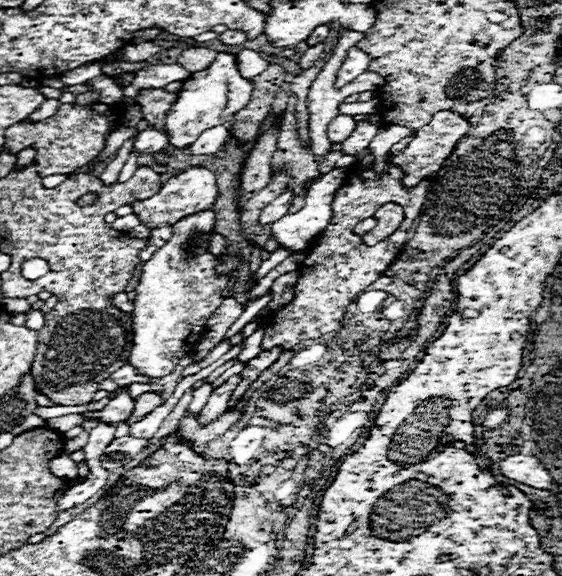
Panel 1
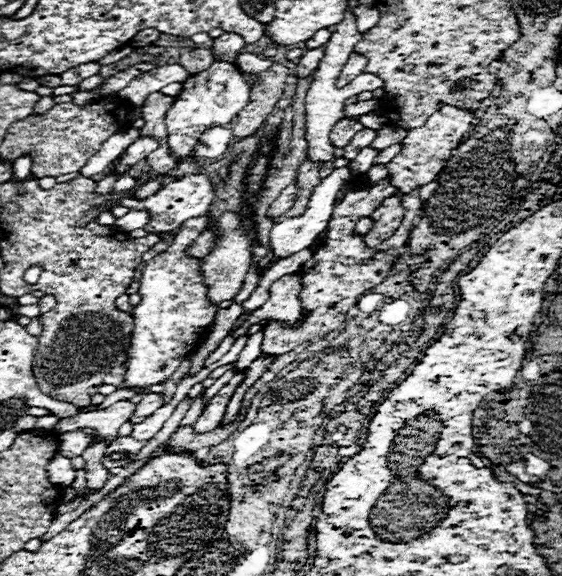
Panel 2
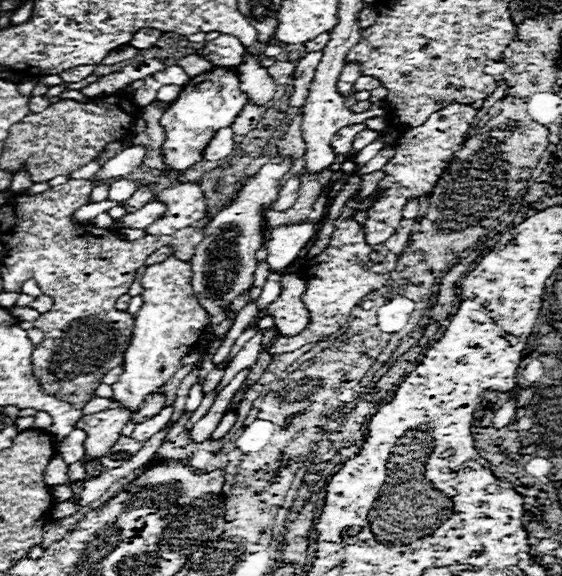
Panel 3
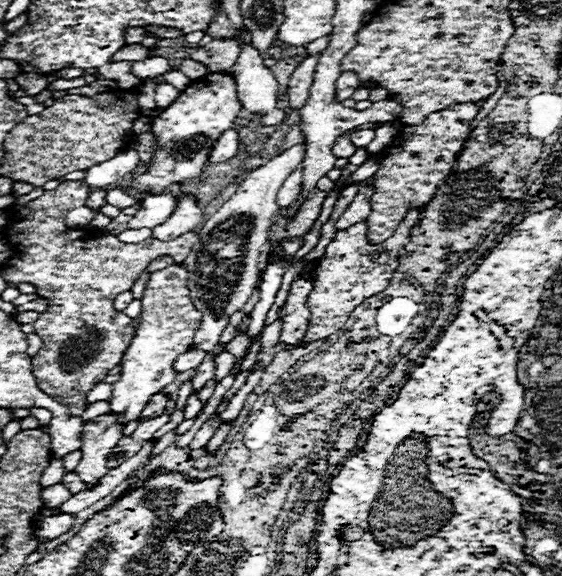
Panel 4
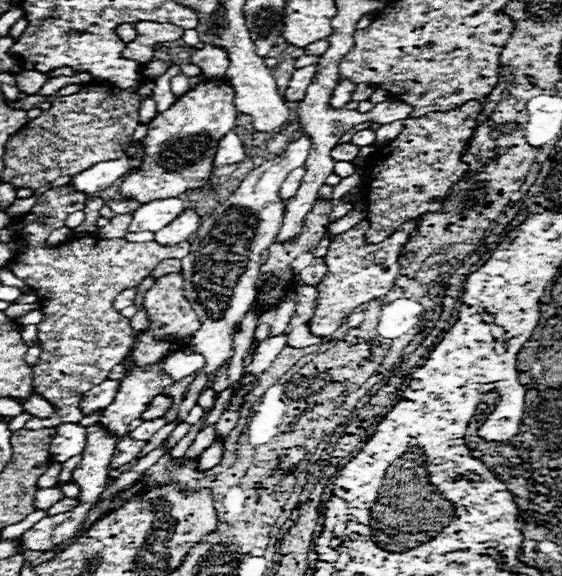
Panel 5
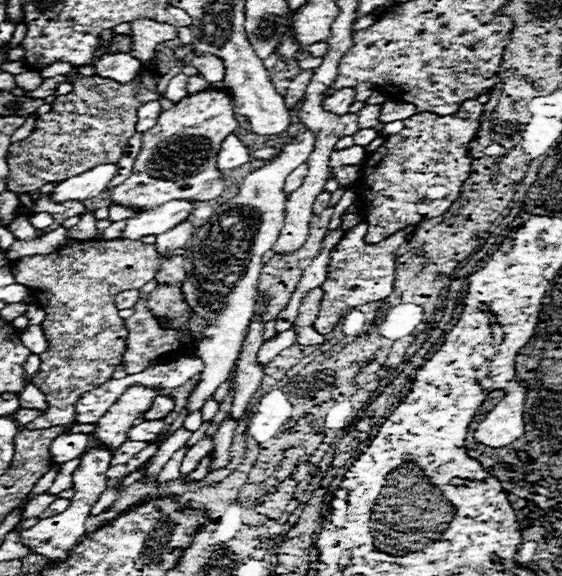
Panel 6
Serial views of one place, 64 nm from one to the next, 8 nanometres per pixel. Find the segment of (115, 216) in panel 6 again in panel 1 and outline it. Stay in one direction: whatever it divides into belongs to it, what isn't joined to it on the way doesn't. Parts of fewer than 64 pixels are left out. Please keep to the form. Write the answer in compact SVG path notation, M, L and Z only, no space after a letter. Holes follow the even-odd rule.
M132 152L130 154L130 158L126 160L126 164L122 166L122 172L120 172L120 178L118 178L118 182L126 182L126 180L130 180L130 176L136 172L136 160L138 160L138 154L136 152Z

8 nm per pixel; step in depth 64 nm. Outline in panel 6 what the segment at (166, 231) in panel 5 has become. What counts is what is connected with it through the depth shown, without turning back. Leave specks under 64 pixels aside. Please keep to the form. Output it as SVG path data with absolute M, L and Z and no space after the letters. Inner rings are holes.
M186 220L182 224L178 224L176 228L156 236L156 250L160 250L160 254L170 254L178 248L184 248L194 236L194 230L192 230L192 224Z

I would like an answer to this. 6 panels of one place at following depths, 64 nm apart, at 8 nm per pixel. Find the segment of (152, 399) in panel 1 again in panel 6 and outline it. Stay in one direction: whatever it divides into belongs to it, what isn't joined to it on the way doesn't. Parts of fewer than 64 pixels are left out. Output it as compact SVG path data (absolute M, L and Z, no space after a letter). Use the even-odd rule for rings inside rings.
M156 396L150 410L144 412L144 420L163 419L174 410L174 400L170 396Z

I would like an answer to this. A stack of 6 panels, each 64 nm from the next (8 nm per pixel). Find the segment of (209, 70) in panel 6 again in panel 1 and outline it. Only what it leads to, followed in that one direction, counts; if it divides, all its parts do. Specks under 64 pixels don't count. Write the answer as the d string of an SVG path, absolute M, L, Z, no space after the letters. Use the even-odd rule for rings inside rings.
M226 30L218 36L218 40L224 44L224 46L240 46L246 42L246 34L244 32L238 32L238 30Z

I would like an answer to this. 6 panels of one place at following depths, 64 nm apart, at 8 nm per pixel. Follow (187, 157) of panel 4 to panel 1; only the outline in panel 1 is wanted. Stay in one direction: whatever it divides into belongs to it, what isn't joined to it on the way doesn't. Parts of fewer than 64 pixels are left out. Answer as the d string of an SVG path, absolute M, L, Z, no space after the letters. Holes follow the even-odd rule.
M218 52L216 60L200 72L194 72L178 92L178 100L166 114L166 130L170 136L170 146L186 150L196 142L196 138L218 124L228 122L232 114L242 110L250 102L252 82L244 80L236 68L236 56L230 52Z

